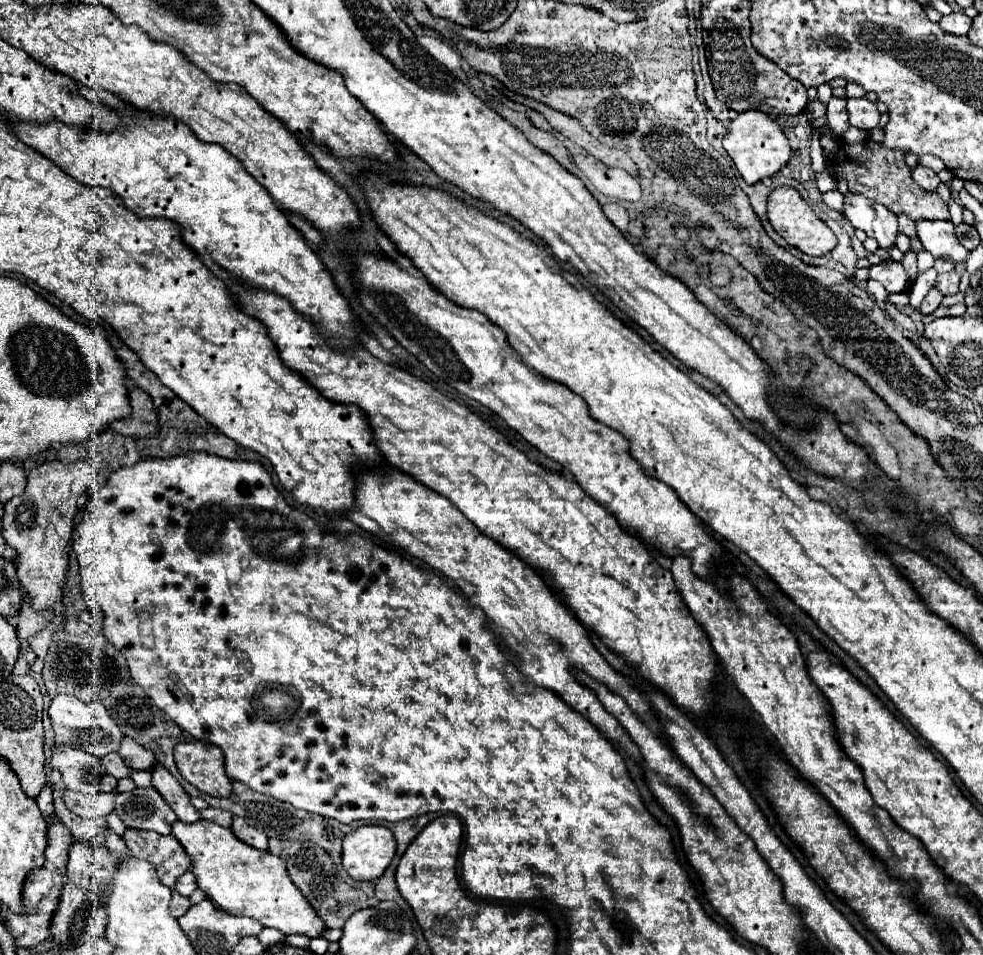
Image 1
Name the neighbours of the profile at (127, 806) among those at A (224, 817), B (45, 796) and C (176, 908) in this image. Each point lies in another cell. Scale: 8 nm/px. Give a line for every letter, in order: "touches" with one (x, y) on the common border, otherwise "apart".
A: apart
B: apart
C: apart

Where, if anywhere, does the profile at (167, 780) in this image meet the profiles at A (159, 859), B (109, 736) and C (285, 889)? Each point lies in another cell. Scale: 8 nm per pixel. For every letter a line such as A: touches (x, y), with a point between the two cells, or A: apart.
A: apart
B: apart
C: touches (188, 822)

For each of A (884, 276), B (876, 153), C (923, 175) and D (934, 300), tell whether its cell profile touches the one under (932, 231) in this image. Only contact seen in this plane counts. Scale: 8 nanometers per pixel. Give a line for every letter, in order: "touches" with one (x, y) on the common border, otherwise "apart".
A: apart
B: touches (932, 219)
C: apart
D: apart

